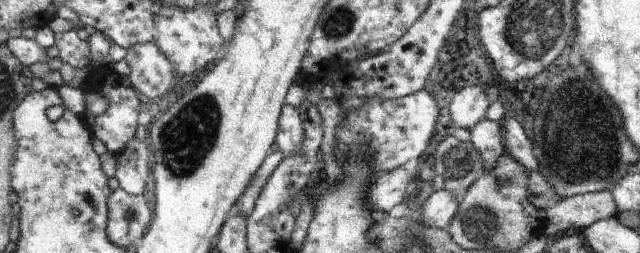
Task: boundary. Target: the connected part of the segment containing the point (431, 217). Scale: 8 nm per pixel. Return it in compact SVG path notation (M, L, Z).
M443 188L425 196L421 202L424 204L422 210L419 210L422 214L422 224L441 229L450 224L454 218L460 200L453 195L452 191Z

